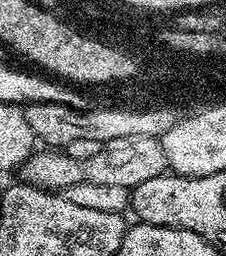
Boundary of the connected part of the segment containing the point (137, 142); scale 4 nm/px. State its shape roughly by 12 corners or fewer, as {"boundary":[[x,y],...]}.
{"boundary":[[122,135],[87,159],[33,152],[23,184],[62,191],[103,183],[130,191],[165,172],[150,135]]}

